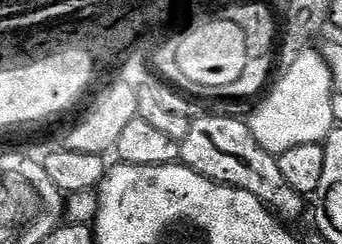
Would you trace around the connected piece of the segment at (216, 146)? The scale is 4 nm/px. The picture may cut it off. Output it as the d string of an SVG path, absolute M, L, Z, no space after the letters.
M207 115L190 122L187 137L180 140L180 162L201 176L216 183L243 189L268 207L278 219L297 219L305 211L306 196L287 185L283 173L279 173L277 156L270 155L255 141L248 122L244 118L232 119L229 115Z

